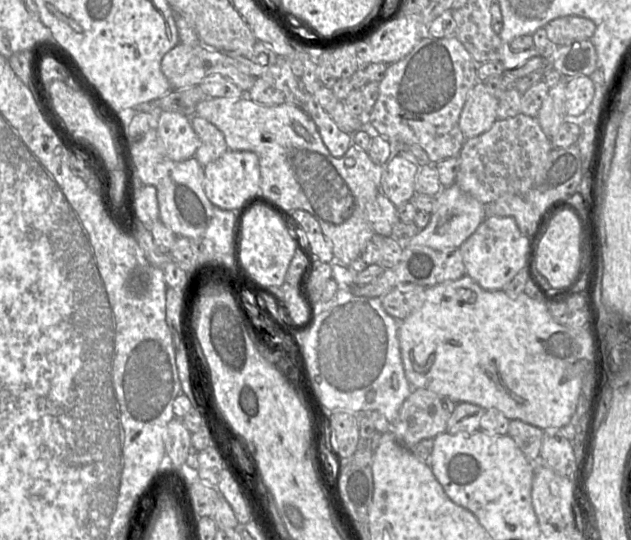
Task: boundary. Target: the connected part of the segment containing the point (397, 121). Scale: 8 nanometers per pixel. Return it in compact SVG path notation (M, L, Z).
M456 37L423 38L407 56L388 66L384 78L378 83L378 99L365 119L388 141L419 146L426 152L429 163L436 164L458 156L467 140L459 128L459 118L470 91L481 82L477 75L480 64L474 61Z

